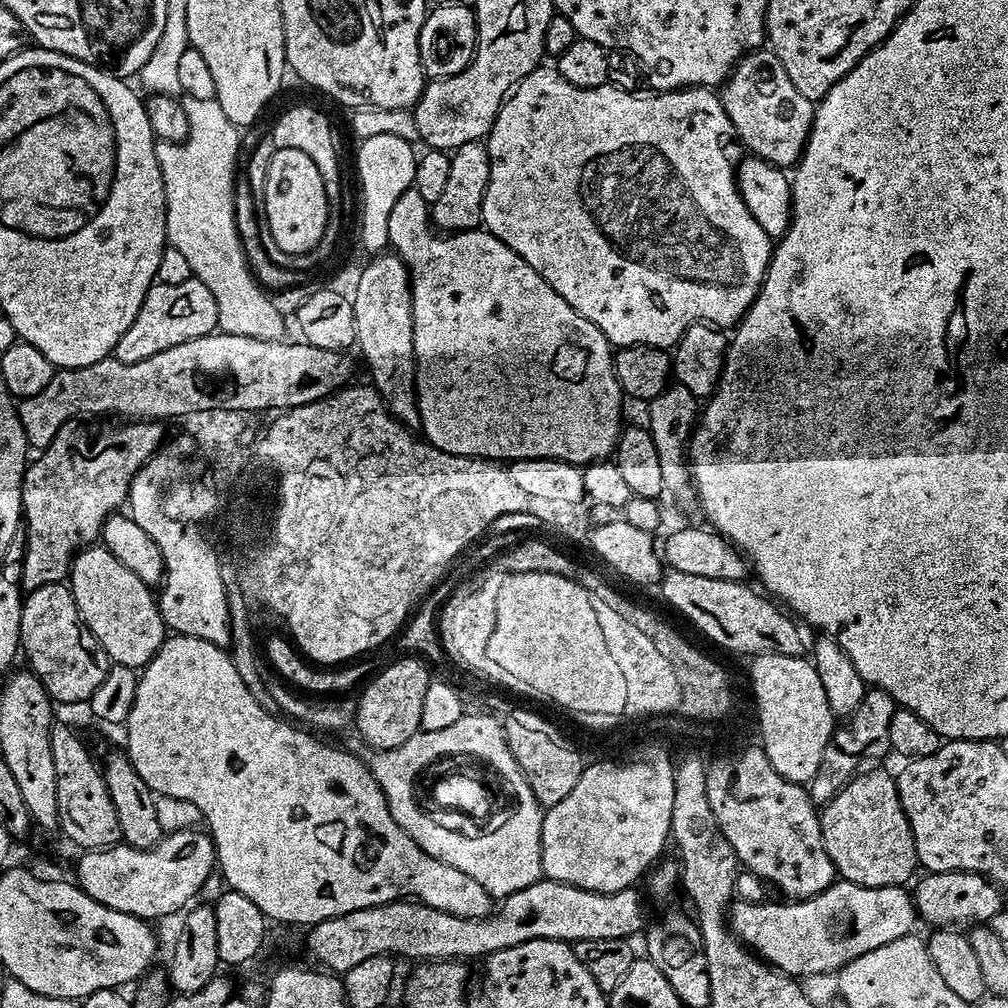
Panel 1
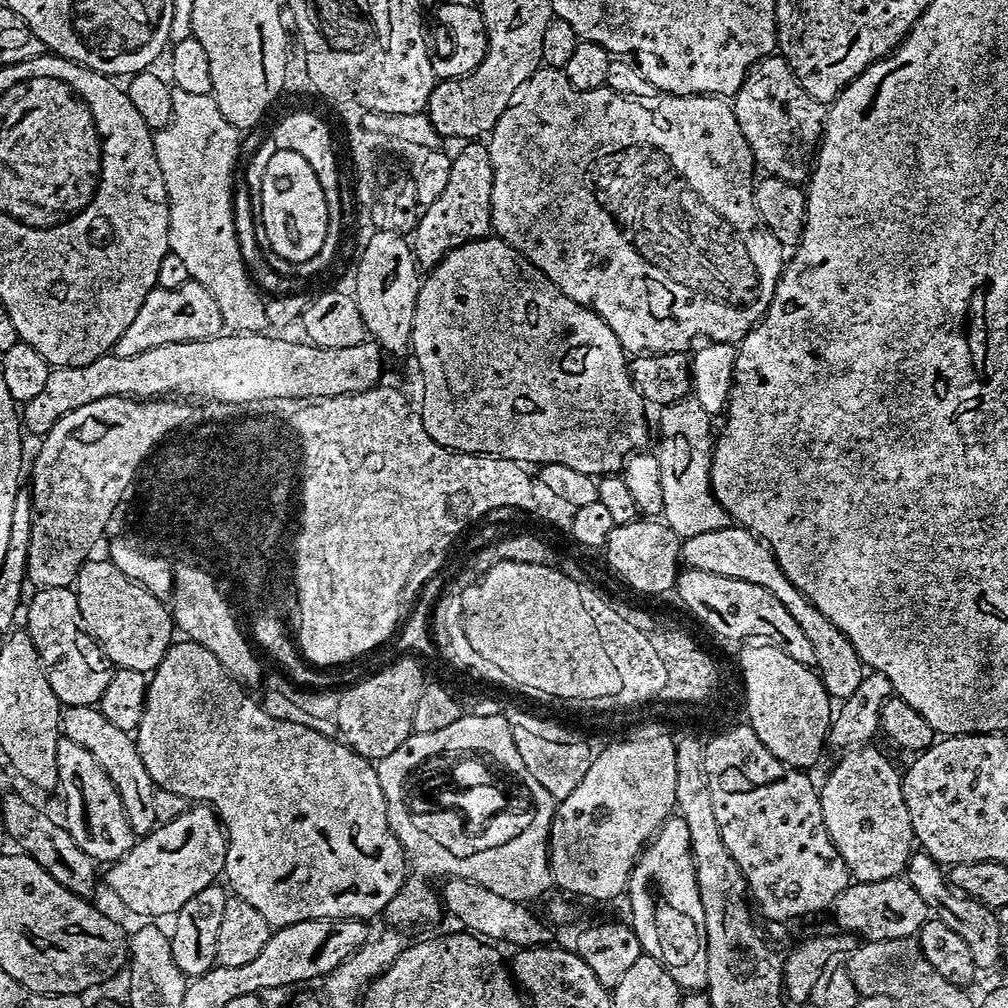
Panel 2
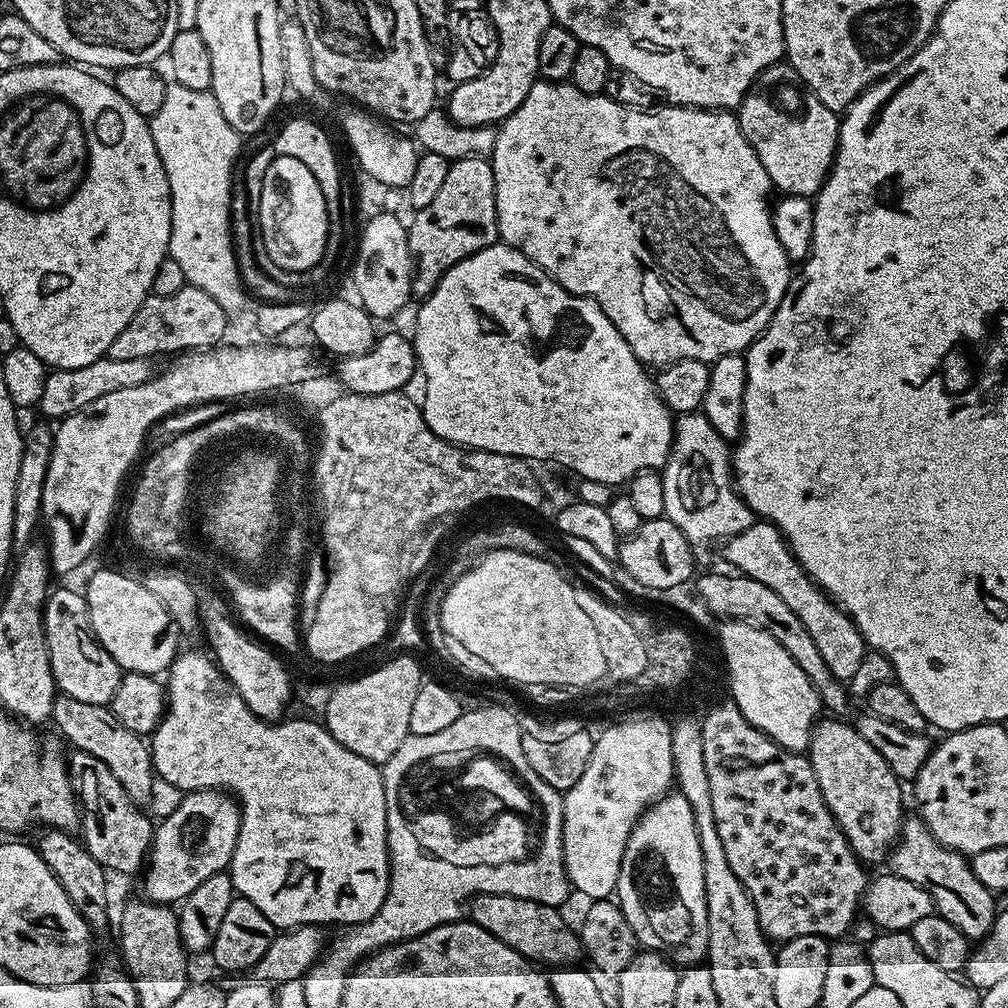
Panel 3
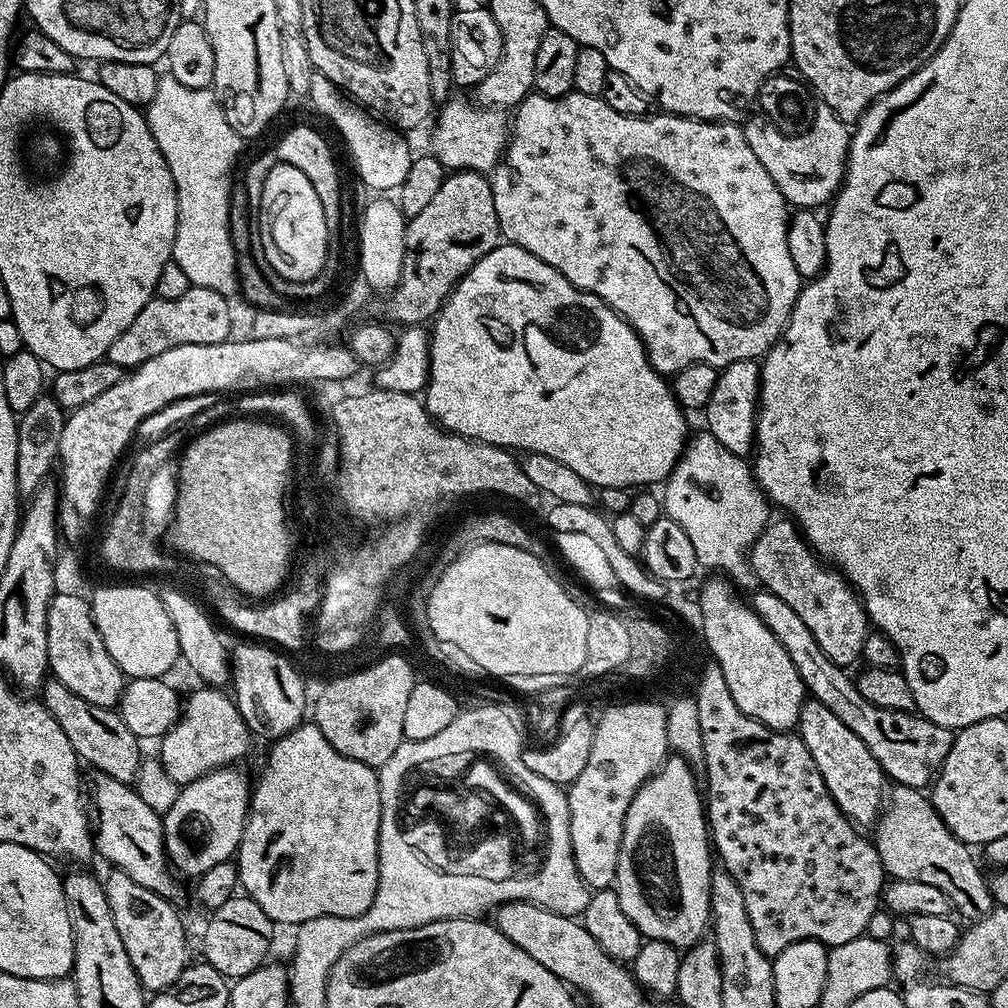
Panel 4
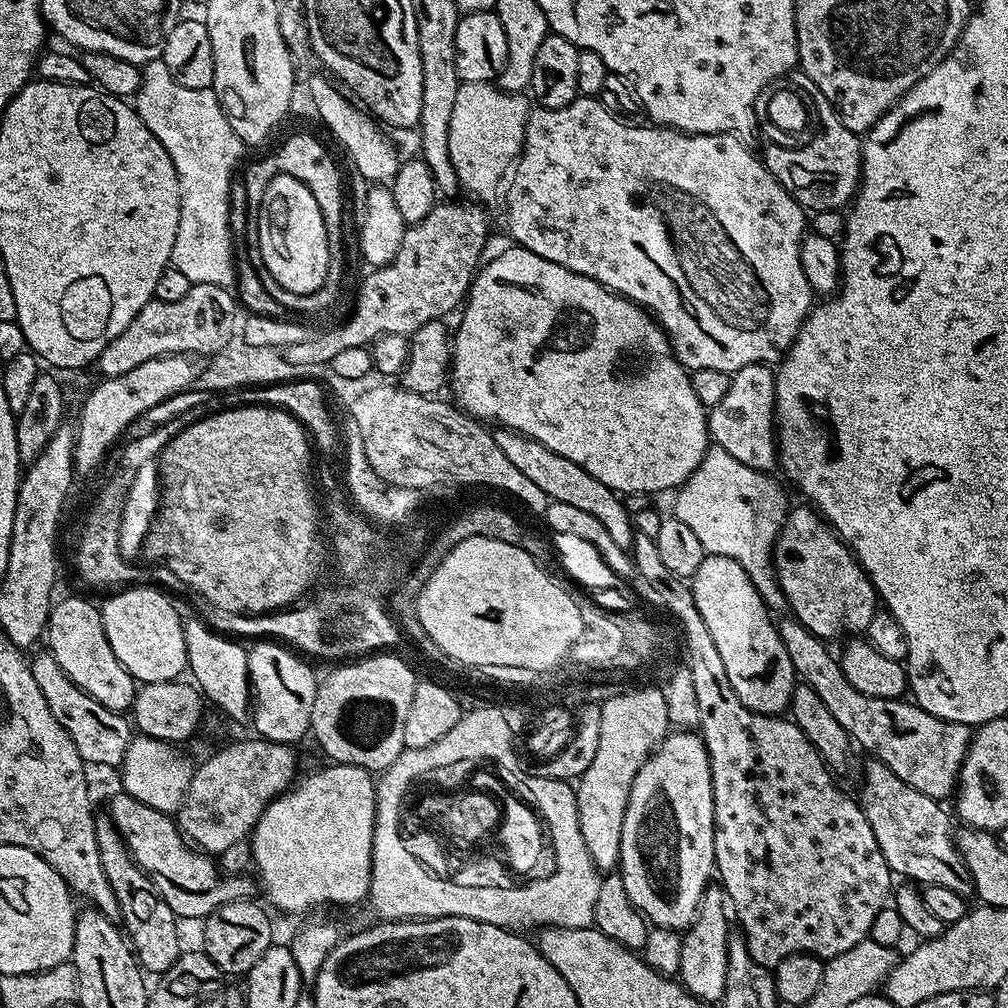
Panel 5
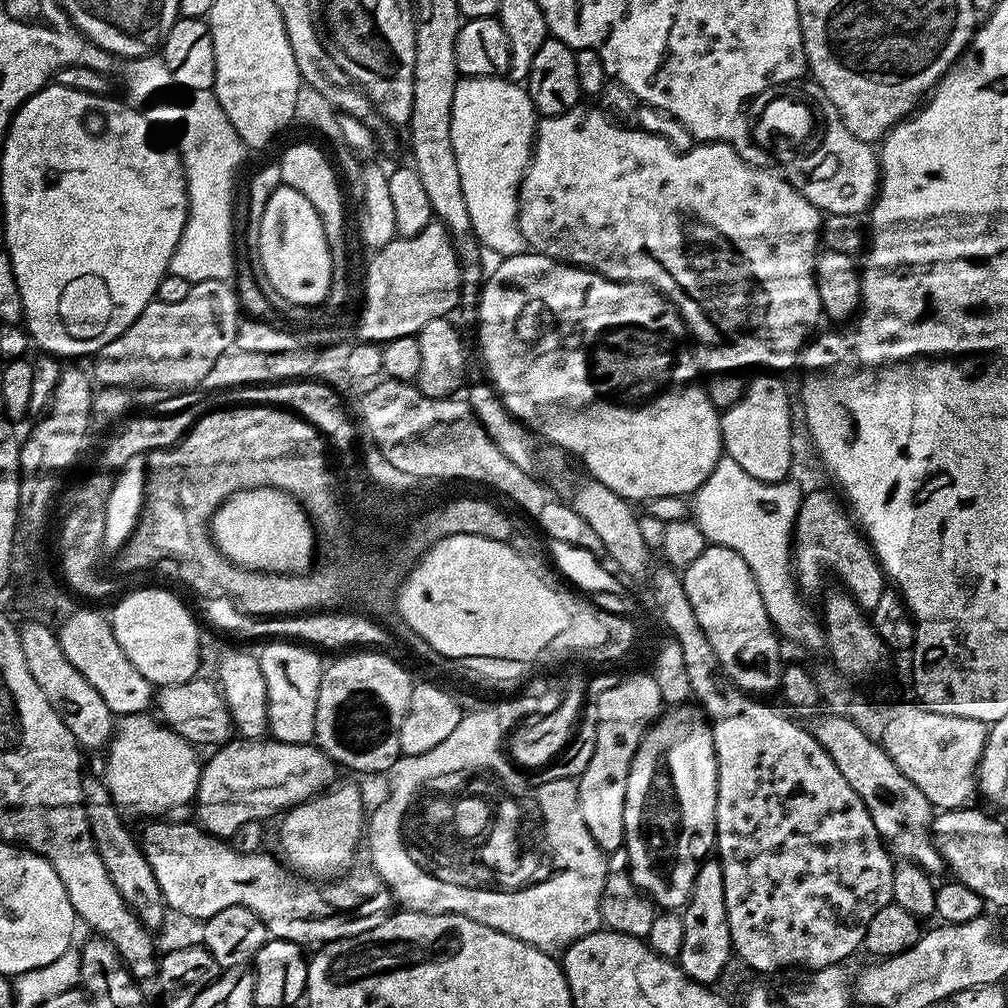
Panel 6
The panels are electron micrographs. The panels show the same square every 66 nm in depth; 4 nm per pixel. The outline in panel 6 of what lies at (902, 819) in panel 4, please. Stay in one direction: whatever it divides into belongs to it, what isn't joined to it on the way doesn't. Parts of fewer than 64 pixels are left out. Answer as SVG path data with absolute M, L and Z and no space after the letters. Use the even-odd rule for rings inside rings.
M827 710L816 715L820 714L807 721L807 730L823 746L826 754L830 754L834 766L842 770L842 778L854 786L854 794L858 794L866 810L870 810L870 818L874 818L874 826L884 839L889 853L922 866L930 874L944 872L944 858L932 840L934 809L926 794L922 794L922 790L918 790L918 786L914 786L914 782L910 782L910 778L906 778L898 766L894 766L883 746L875 744L864 731L854 726L854 722L850 722L850 718Z

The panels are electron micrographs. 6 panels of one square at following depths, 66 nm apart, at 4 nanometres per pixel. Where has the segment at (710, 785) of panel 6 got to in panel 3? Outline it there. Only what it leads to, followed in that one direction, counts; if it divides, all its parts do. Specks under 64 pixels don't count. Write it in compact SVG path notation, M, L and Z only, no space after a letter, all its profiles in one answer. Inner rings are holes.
M679 790L669 791L660 797L650 808L646 808L640 816L640 821L634 826L630 838L626 842L626 850L620 863L620 873L614 899L620 905L622 914L626 914L626 922L630 922L630 930L634 930L637 941L645 949L659 950L663 956L668 957L677 966L691 966L699 964L708 955L708 915L706 914L706 878L702 874L702 846L698 842L698 826L694 822L694 810L690 810L690 802L686 800Z

